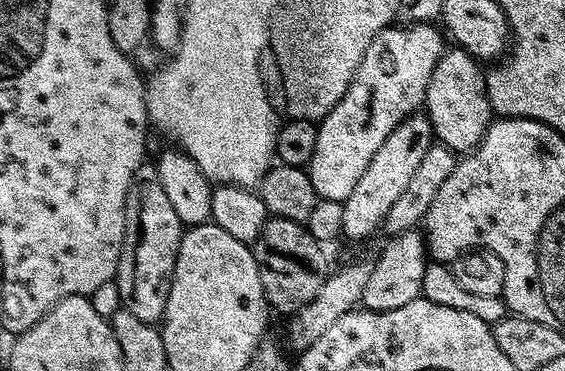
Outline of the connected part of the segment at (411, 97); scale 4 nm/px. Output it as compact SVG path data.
M435 24L388 26L371 39L349 90L317 124L317 146L309 171L318 199L347 200L369 162L373 162L381 142L397 130L404 118L424 107L429 78L433 78L433 70L445 51L443 40L444 33Z

